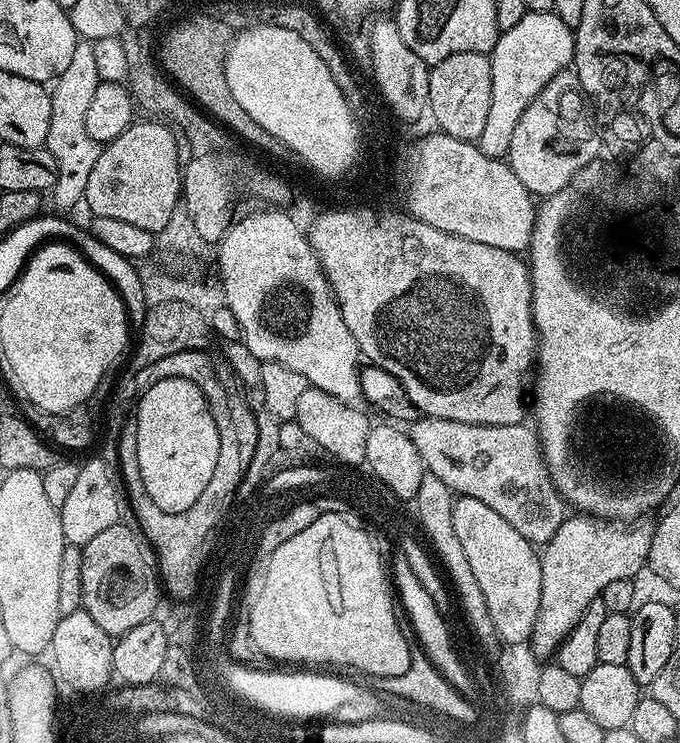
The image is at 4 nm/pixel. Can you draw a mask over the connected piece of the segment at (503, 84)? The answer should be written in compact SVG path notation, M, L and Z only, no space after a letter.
M554 11L527 12L522 22L517 22L511 30L501 32L490 53L494 90L490 94L490 114L486 114L486 127L478 141L482 154L495 160L507 157L510 137L514 134L514 126L518 124L522 110L530 106L530 102L544 89L546 82L550 82L573 63L575 55L574 30L566 26L566 22L562 22L562 18L558 18Z

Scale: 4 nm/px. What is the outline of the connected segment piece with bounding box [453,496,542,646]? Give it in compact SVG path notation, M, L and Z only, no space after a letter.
M459 497L453 506L454 531L462 542L466 559L482 588L494 630L505 645L517 646L531 641L534 618L542 598L542 566L537 549L506 518L501 518L478 498Z

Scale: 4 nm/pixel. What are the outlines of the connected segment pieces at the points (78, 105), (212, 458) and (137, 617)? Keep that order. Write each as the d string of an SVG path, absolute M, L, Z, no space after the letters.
M77 41L73 57L66 70L53 83L51 95L50 131L44 147L53 154L58 164L58 178L52 189L57 211L68 212L84 199L85 188L90 178L91 170L104 147L96 139L91 138L86 129L86 113L90 108L90 101L94 98L97 86L102 82L94 59L94 45L91 41Z
M165 374L151 383L148 389L143 389L134 408L134 422L140 427L140 468L144 468L144 484L156 496L156 504L168 508L168 512L176 512L176 508L188 508L200 496L200 488L208 484L208 476L212 476L212 464L216 464L216 428L212 428L212 420L204 412L198 386L184 375Z
M115 524L110 526L110 530L102 530L102 534L97 534L95 538L90 538L90 542L83 545L82 552L82 608L90 614L90 618L94 618L94 622L98 622L98 626L102 626L102 630L106 630L106 634L113 638L118 638L123 632L134 630L134 626L142 626L142 622L153 619L157 613L158 605L162 600L162 584L158 579L158 569L156 566L156 552L152 545L148 543L143 532L130 529L129 527Z

